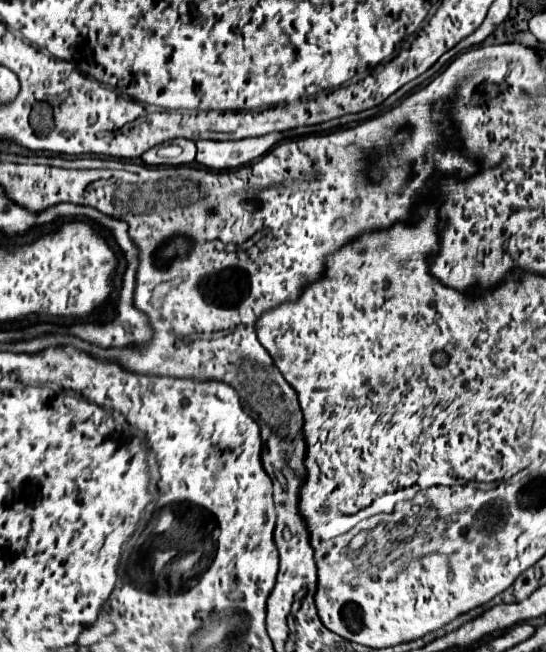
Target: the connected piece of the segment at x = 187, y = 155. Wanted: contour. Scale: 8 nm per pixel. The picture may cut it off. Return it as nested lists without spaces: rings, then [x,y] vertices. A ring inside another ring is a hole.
[[[179,139],[179,147],[183,149],[183,153],[179,155],[179,165],[191,163],[195,159],[195,143],[189,139]]]

